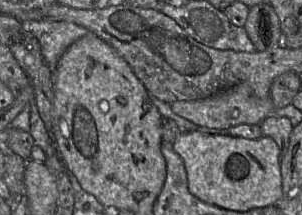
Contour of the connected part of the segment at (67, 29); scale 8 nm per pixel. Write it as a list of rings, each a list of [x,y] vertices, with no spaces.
[[[27,20],[22,22],[22,26],[39,40],[42,55],[52,73],[68,47],[89,33],[73,22]]]

